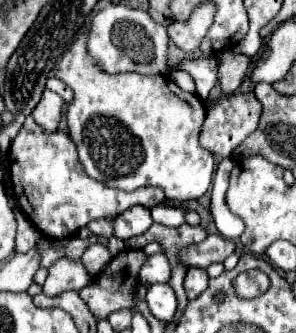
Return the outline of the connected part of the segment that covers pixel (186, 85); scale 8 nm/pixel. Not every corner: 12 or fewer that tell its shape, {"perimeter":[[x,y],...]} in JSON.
{"perimeter":[[172,72],[172,78],[184,92],[196,92],[188,72]]}

